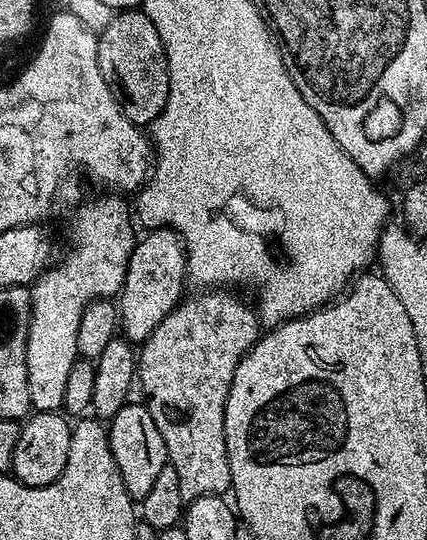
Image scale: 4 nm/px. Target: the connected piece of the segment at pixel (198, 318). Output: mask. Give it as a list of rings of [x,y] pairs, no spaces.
[[[199,290],[194,293],[196,296],[188,295],[186,299],[175,305],[175,309],[161,321],[157,330],[153,330],[153,334],[149,334],[149,338],[142,341],[137,352],[137,382],[143,388],[142,399],[146,403],[149,414],[153,414],[153,422],[157,422],[157,430],[161,430],[161,438],[165,438],[168,461],[173,466],[173,470],[177,470],[177,478],[181,478],[181,494],[187,502],[202,496],[218,496],[226,493],[231,487],[229,454],[225,446],[225,402],[229,398],[229,386],[233,382],[233,374],[237,374],[237,366],[241,358],[245,358],[245,354],[259,341],[261,335],[258,311],[252,305],[250,308],[241,297],[234,296],[231,292],[234,291]]]

